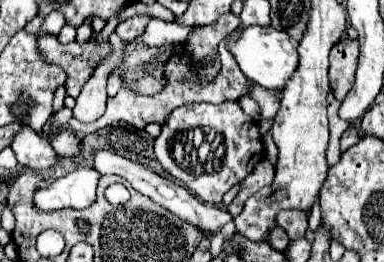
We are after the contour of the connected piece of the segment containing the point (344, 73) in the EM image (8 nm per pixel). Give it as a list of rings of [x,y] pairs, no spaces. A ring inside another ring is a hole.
[[[351,38],[339,40],[331,50],[329,82],[337,100],[343,100],[355,84],[355,72],[359,66],[359,42]]]

